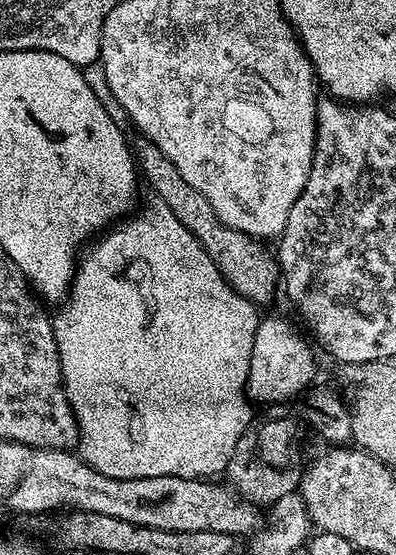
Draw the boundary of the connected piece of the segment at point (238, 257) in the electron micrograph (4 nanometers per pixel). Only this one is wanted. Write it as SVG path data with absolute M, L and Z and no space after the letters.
M135 139L132 143L134 161L144 176L145 186L147 183L154 190L151 191L153 196L164 201L164 205L168 205L172 213L176 213L176 221L180 221L180 225L184 225L184 229L188 229L188 233L192 233L192 237L200 241L204 253L212 257L212 261L220 269L222 278L230 282L236 293L240 293L255 305L272 302L274 294L277 291L279 294L280 291L280 268L277 258L271 252L269 255L262 248L265 246L262 246L253 235L245 235L221 223L212 205L208 205L208 197L204 197L204 193L192 189L192 185L184 181L180 169L176 169L176 165L172 165L172 161L168 161L168 157L160 153L156 144L150 139Z

